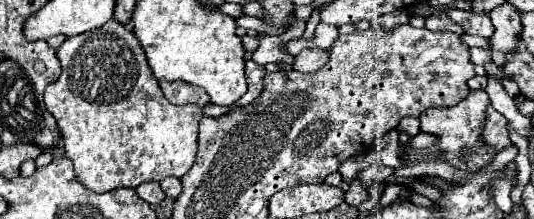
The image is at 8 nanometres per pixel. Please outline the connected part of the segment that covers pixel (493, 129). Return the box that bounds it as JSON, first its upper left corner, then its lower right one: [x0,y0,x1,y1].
[480,107,512,153]

